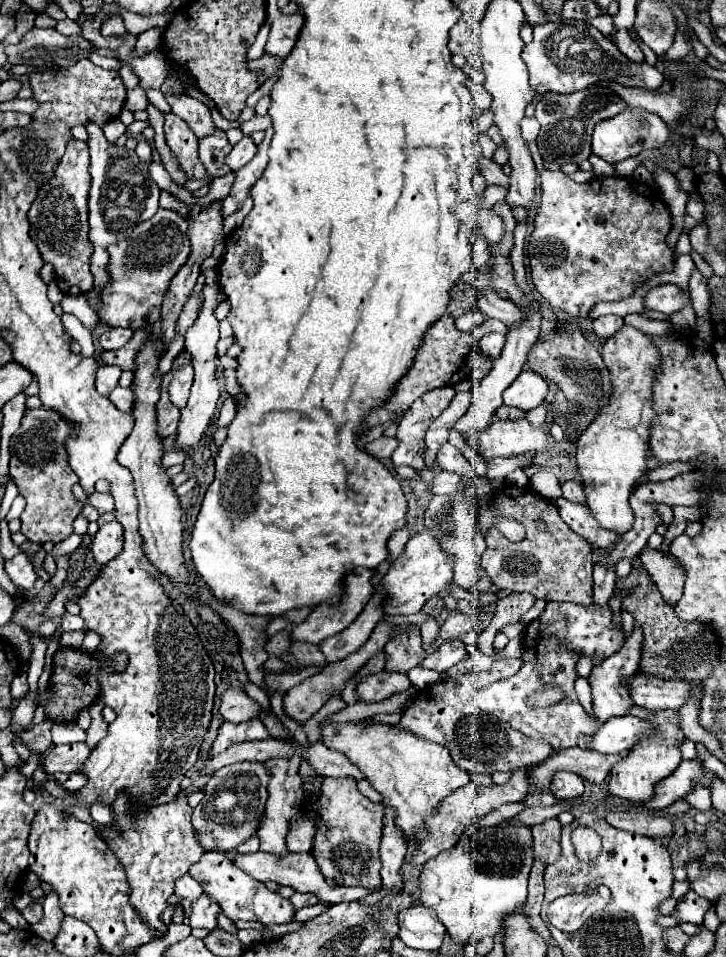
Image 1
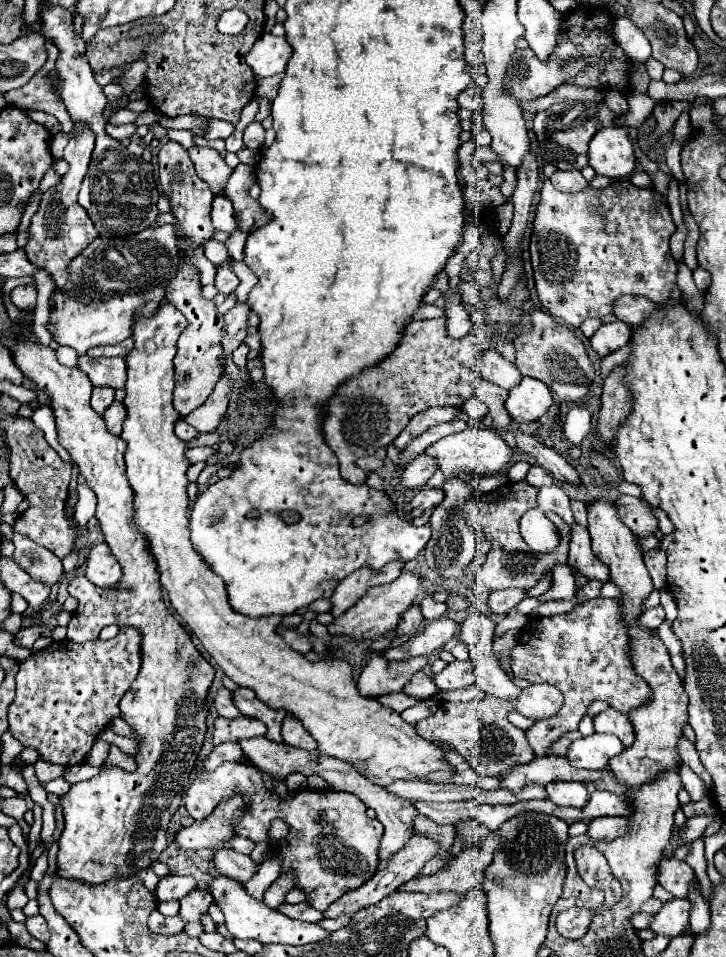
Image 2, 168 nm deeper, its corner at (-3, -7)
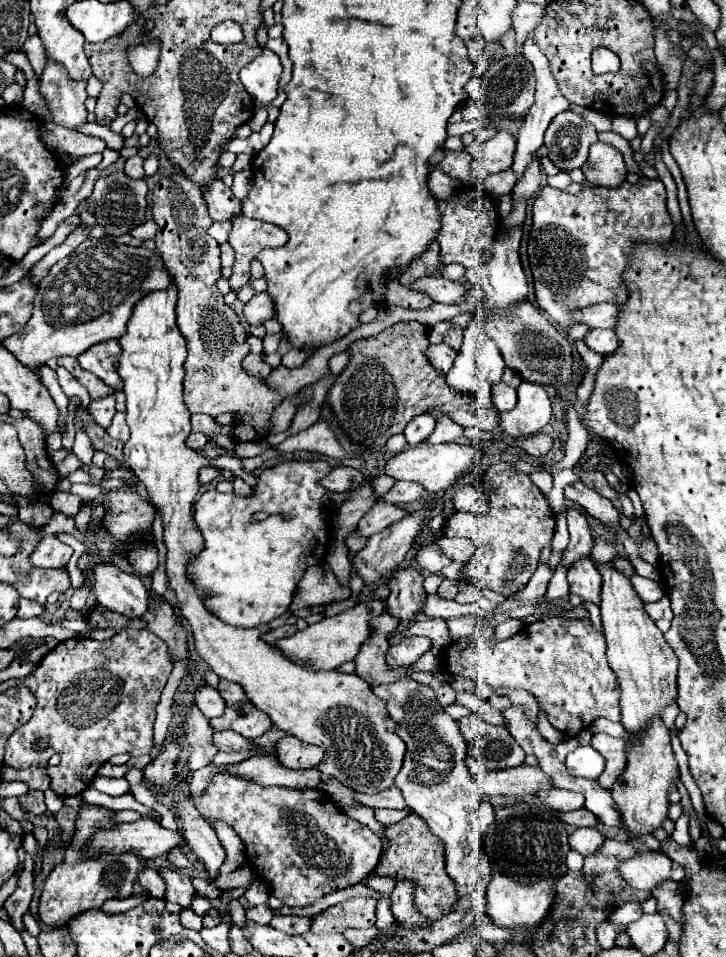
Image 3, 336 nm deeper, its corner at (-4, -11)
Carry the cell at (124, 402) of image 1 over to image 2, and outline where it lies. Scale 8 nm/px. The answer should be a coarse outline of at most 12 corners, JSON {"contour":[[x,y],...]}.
{"contour":[[113,402],[103,414],[107,428],[121,434],[125,404]]}

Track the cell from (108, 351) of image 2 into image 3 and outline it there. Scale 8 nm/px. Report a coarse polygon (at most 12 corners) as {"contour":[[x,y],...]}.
{"contour":[[116,340],[94,344],[78,358],[84,370],[98,376],[112,394],[122,390],[116,372]]}

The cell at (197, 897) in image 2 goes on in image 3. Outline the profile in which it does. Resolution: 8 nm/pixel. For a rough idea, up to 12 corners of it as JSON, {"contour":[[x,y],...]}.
{"contour":[[158,868],[168,884],[164,898],[182,908],[192,904],[194,886],[182,872]]}

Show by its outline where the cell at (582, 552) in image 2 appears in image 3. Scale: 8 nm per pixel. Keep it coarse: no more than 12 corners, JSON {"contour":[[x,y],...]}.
{"contour":[[584,558],[568,570],[570,594],[600,602],[600,572]]}

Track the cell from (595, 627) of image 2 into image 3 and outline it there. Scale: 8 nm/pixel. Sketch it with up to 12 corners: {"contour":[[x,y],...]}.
{"contour":[[588,618],[478,624],[448,674],[530,692],[570,738],[620,722],[606,640]]}

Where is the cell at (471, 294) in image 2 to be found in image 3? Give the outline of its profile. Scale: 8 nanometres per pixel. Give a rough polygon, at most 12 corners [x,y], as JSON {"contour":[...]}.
{"contour":[[428,276],[410,290],[428,294],[434,302],[460,304],[468,286],[462,280]]}

